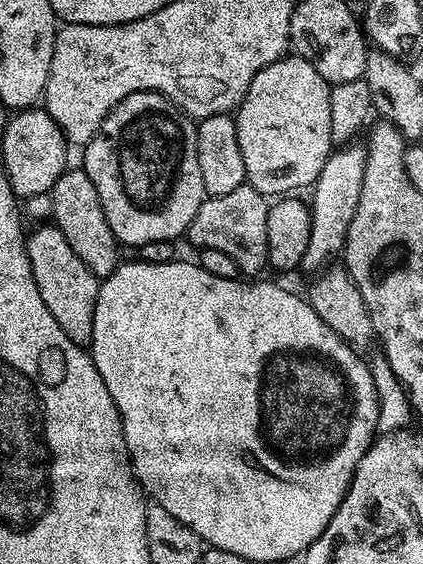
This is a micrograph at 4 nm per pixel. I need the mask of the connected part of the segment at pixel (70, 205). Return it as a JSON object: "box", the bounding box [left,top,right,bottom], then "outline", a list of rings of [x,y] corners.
{"box":[51,169,122,281],"outline":[[[66,169],[62,172],[51,189],[51,222],[62,229],[66,241],[70,241],[70,249],[78,253],[78,257],[85,262],[86,269],[90,269],[90,273],[94,273],[97,279],[103,281],[120,266],[122,245],[110,229],[106,213],[102,213],[102,201],[98,201],[98,189],[94,189],[94,181],[90,181],[90,177],[82,169],[72,170]]]}

